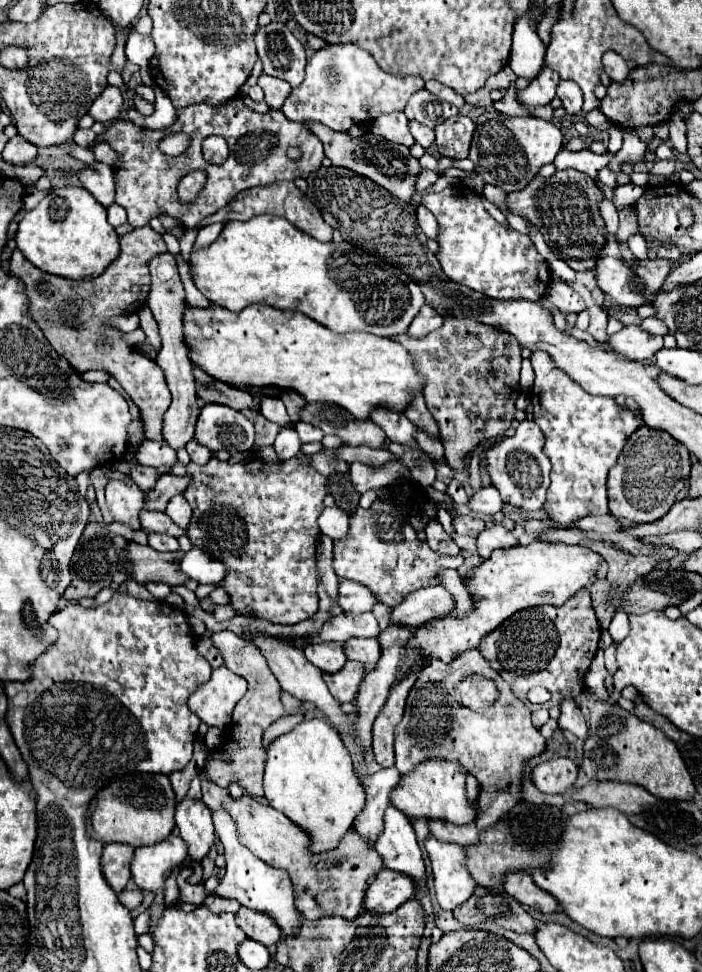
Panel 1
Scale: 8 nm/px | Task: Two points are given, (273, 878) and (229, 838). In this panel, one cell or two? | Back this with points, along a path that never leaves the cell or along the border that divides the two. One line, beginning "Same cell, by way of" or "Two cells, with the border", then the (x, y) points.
Same cell, by way of (250, 862)

